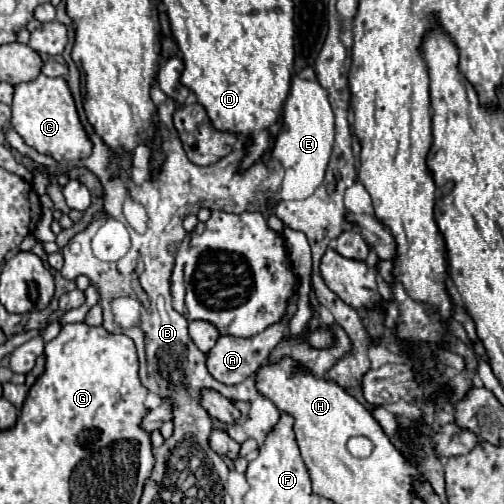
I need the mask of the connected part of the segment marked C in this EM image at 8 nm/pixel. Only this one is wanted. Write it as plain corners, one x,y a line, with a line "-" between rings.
40,73
34,81
18,83
14,87
10,123
26,145
34,147
38,153
50,155
58,163
86,159
92,153
92,143
80,125
72,93
62,77
46,77

